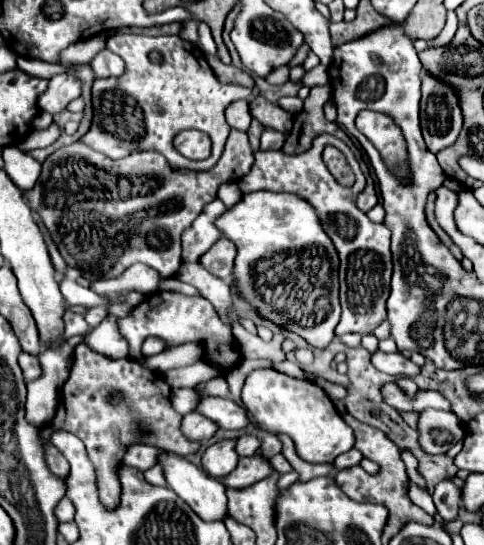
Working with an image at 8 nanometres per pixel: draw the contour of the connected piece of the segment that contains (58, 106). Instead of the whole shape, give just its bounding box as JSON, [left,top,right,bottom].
[37,74,81,114]

